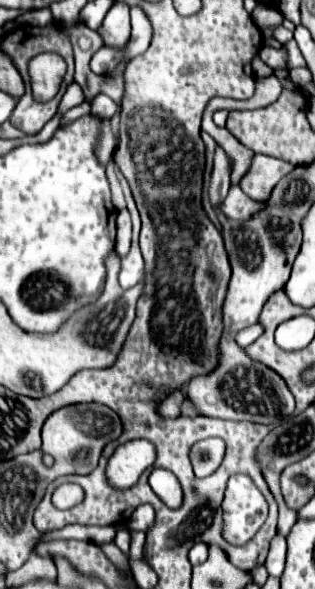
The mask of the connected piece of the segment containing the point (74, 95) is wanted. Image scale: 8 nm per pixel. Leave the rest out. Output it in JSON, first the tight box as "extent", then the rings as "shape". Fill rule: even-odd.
{"extent":[56,82,84,116],"shape":[[[72,82],[72,84],[68,86],[66,94],[62,96],[62,102],[60,102],[60,106],[58,106],[56,116],[64,116],[70,108],[74,108],[74,106],[78,106],[78,104],[82,104],[82,102],[84,102],[84,92],[82,92],[82,88],[80,88],[76,82]]]}

